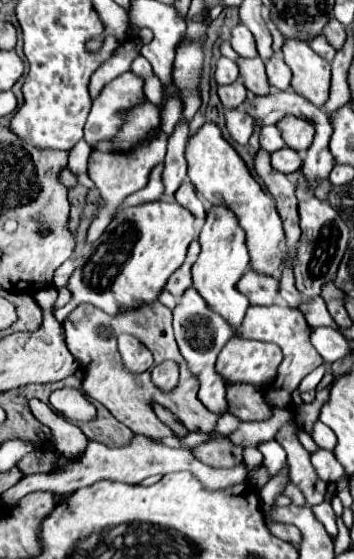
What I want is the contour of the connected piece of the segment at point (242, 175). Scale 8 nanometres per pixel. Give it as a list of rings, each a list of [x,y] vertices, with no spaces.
[[[206,121],[198,129],[198,133],[188,139],[186,161],[188,161],[188,177],[190,183],[196,187],[196,193],[202,195],[210,207],[230,209],[236,215],[238,225],[246,231],[250,267],[256,273],[278,277],[284,263],[284,249],[282,249],[284,229],[274,199],[254,181],[244,161],[238,157],[232,145],[222,139],[220,129],[214,123]]]

